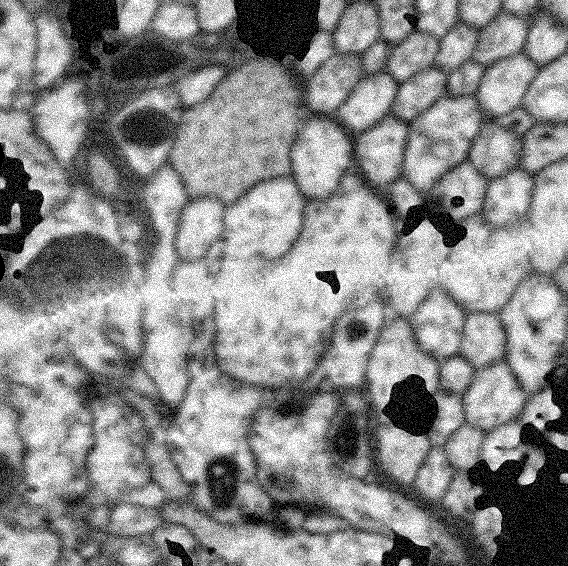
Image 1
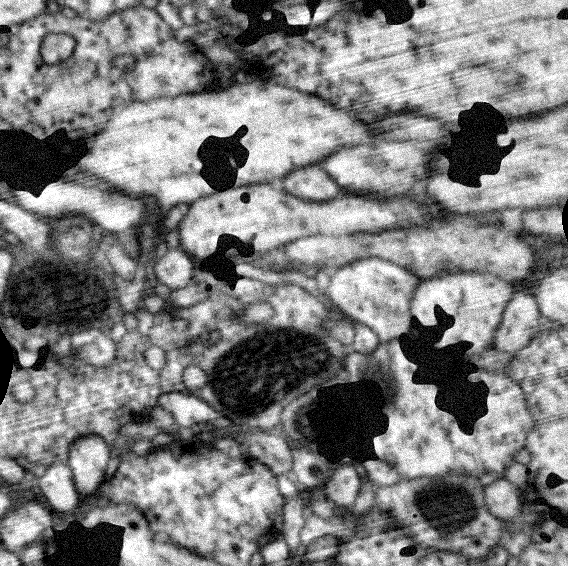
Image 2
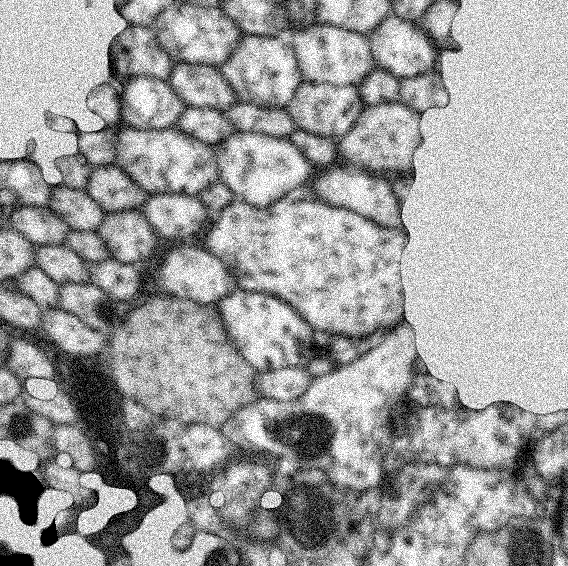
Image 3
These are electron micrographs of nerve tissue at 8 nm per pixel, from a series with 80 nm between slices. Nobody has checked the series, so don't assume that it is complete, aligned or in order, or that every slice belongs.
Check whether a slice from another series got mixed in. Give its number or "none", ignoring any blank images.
2

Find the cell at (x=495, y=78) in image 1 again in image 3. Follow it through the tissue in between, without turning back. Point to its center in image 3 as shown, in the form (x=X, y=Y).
(x=96, y=103)

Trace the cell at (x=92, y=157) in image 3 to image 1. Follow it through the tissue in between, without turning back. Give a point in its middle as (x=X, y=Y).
(x=465, y=81)

